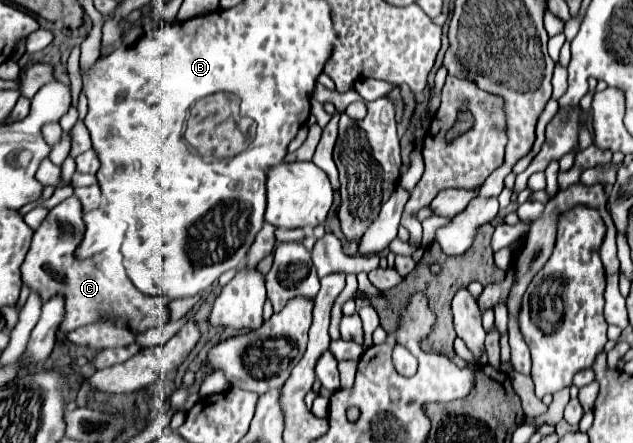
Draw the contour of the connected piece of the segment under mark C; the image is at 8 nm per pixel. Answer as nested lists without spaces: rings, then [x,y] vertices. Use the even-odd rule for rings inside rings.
[[[71,196],[63,200],[59,206],[55,206],[47,214],[43,224],[35,230],[31,250],[21,266],[23,282],[27,282],[31,290],[37,290],[43,296],[43,300],[49,300],[55,292],[65,294],[67,314],[61,324],[61,330],[71,332],[75,328],[87,326],[105,312],[119,316],[127,326],[131,326],[137,332],[163,326],[169,320],[167,298],[141,294],[127,278],[119,254],[105,250],[89,260],[75,260],[75,250],[83,238],[83,232],[85,224],[83,224],[81,202],[77,200],[77,196]]]

